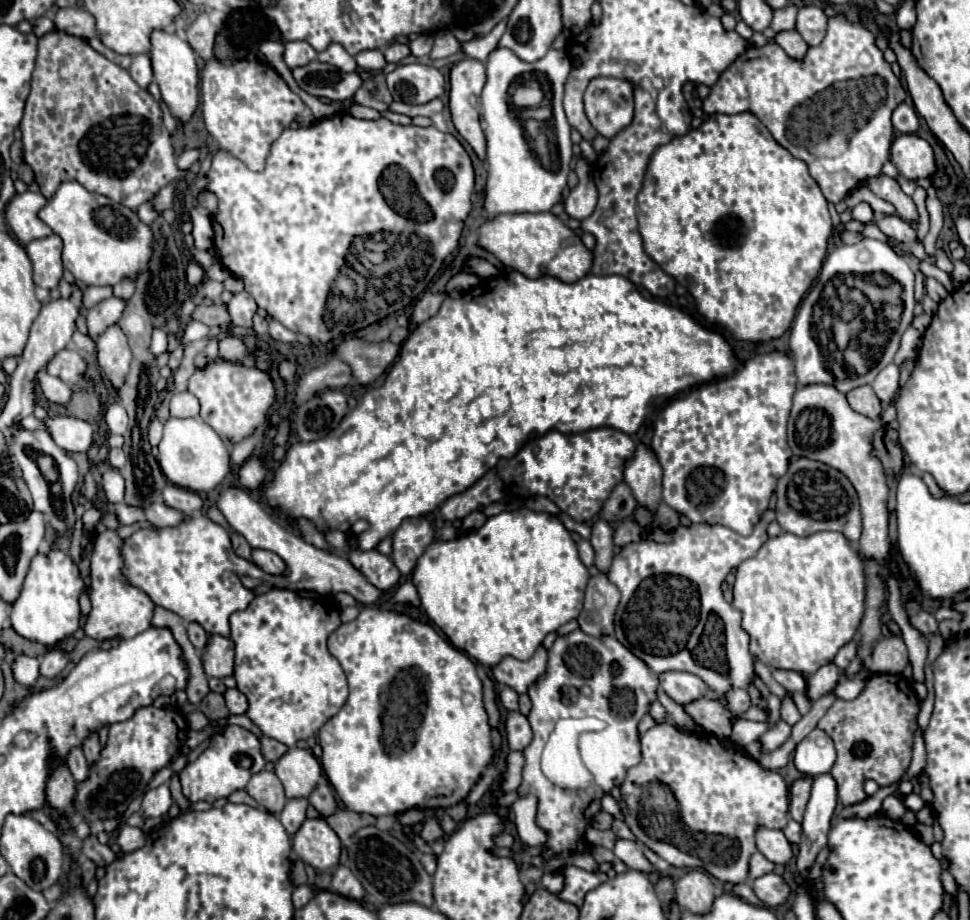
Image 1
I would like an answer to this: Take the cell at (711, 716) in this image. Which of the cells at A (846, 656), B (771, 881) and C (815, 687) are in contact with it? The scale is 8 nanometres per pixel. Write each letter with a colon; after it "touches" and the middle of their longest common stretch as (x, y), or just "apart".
A: apart
B: apart
C: apart

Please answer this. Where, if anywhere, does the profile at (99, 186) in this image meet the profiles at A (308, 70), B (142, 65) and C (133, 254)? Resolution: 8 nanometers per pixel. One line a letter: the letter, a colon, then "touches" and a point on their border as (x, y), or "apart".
A: apart
B: touches (135, 81)
C: touches (93, 191)

